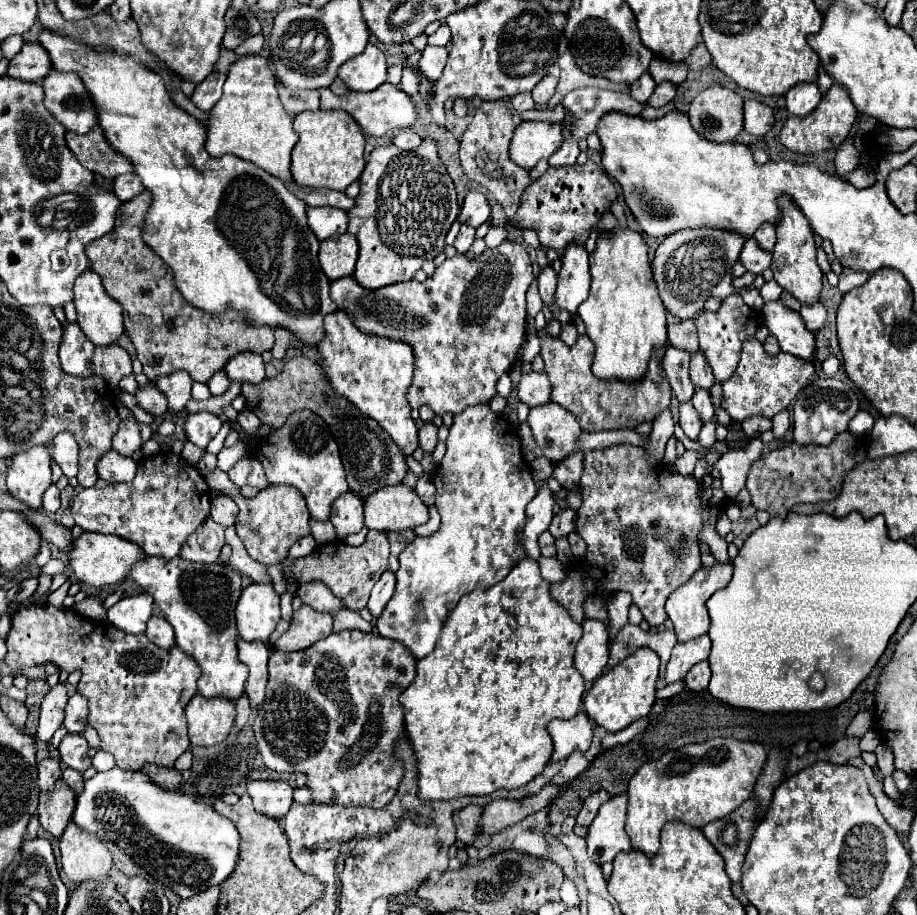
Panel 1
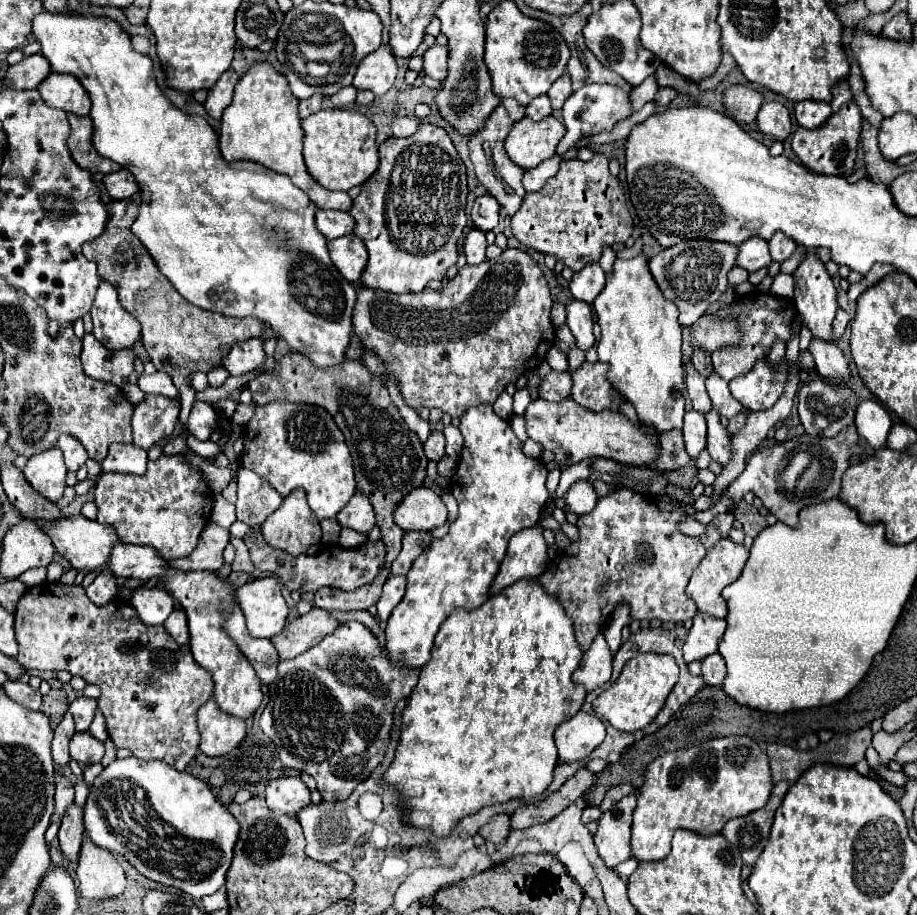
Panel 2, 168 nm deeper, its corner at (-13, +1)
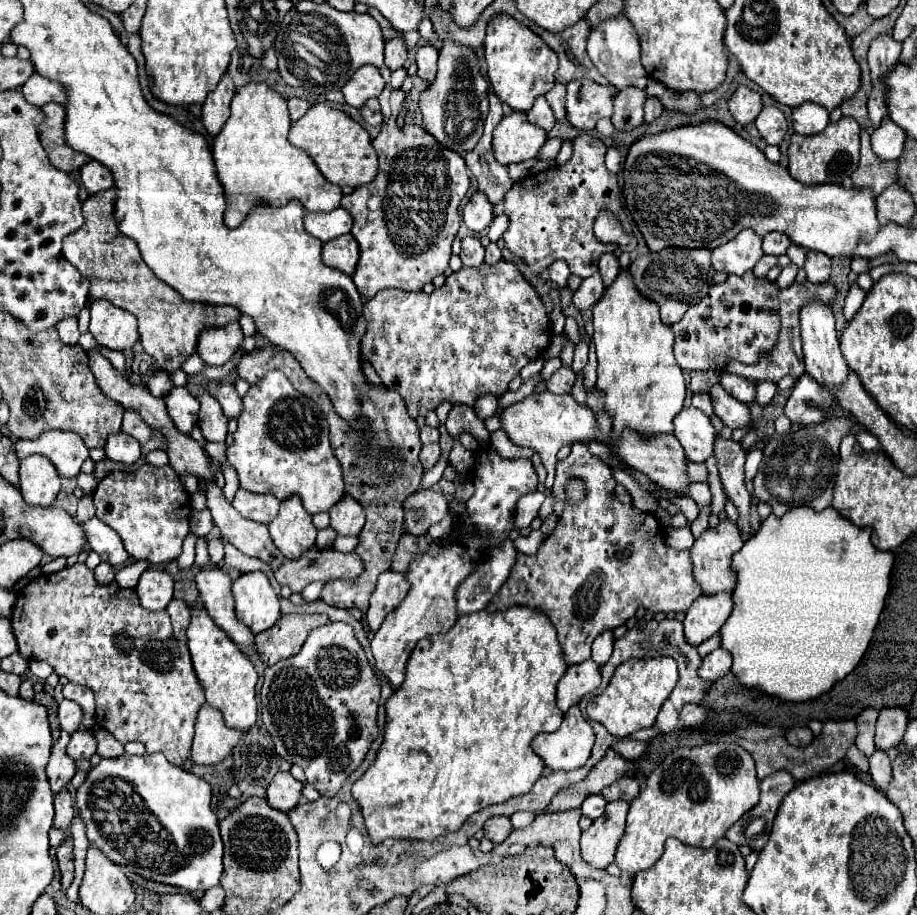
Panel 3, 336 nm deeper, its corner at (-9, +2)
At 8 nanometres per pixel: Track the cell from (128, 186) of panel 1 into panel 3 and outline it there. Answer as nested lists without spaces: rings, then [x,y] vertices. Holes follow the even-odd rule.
[[[89,160],[81,168],[81,180],[83,180],[83,186],[87,188],[89,194],[97,194],[107,188],[113,188],[113,172],[109,172],[107,166],[103,166],[95,160]]]

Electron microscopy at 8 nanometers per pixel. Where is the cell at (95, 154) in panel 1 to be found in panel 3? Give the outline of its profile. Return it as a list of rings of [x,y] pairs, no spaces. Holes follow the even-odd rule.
[[[45,104],[43,112],[47,120],[39,128],[39,136],[51,164],[65,172],[77,172],[83,164],[89,162],[89,156],[75,152],[65,142],[65,108],[61,104]]]

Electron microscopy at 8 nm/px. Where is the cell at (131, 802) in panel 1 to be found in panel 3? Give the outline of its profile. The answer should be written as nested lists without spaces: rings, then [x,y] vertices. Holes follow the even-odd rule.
[[[123,754],[119,758],[101,760],[77,788],[75,808],[87,826],[89,844],[99,848],[115,864],[121,864],[147,880],[179,886],[187,892],[207,892],[209,888],[219,886],[223,872],[223,842],[219,818],[211,810],[211,786],[203,778],[173,766],[165,756]]]

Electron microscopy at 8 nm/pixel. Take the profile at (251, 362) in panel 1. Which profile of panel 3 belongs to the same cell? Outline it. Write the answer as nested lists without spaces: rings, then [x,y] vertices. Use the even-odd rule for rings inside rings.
[[[237,322],[227,324],[225,328],[211,328],[211,330],[205,330],[205,336],[201,336],[197,354],[209,366],[223,366],[239,352],[243,340],[245,336]]]

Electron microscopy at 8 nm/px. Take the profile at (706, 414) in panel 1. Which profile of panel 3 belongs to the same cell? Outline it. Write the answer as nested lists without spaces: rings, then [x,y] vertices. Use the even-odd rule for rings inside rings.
[[[721,436],[715,438],[715,452],[713,456],[717,458],[717,468],[719,468],[719,476],[721,476],[721,484],[727,492],[727,496],[731,498],[731,502],[737,506],[739,510],[739,530],[743,540],[749,538],[749,506],[751,506],[751,494],[745,488],[745,480],[743,480],[743,464],[745,464],[745,456],[747,452],[743,450],[743,446],[735,440],[725,440]]]

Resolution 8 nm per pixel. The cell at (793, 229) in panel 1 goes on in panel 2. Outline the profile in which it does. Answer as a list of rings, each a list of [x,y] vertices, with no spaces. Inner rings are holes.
[[[805,253],[803,263],[793,273],[795,277],[795,307],[801,317],[801,325],[805,325],[813,339],[823,339],[827,343],[833,343],[833,319],[837,313],[837,291],[835,285],[825,269],[825,265],[815,257],[815,253]]]

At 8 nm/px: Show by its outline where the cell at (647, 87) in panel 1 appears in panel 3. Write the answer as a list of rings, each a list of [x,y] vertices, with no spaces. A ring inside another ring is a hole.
[[[625,88],[615,94],[615,112],[611,116],[613,126],[619,130],[631,130],[643,122],[643,102],[647,100],[645,90]]]

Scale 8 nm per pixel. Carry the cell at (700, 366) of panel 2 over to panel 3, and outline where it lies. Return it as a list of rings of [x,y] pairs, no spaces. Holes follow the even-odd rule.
[[[695,370],[691,372],[691,392],[709,392],[709,388],[719,382],[719,374],[713,372],[713,370]]]

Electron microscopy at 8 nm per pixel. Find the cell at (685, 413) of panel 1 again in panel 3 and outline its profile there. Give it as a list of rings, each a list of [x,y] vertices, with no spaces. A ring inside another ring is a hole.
[[[683,408],[675,416],[675,438],[681,442],[687,460],[705,462],[713,454],[713,440],[717,436],[709,416],[697,408]]]

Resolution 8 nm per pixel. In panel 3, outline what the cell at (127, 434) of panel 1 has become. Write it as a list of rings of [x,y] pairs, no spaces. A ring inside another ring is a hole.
[[[127,410],[125,416],[123,416],[123,432],[133,436],[135,440],[139,440],[141,444],[145,444],[151,438],[153,428],[139,416],[139,412]]]

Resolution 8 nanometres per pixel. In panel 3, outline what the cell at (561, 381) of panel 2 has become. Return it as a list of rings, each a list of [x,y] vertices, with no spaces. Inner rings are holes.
[[[563,366],[545,384],[547,384],[547,390],[553,394],[569,394],[573,388],[573,382],[575,382],[575,372]]]

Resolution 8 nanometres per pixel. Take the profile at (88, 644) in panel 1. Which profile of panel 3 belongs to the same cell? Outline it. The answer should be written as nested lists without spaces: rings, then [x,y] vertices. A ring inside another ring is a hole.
[[[75,564],[55,574],[41,574],[31,580],[21,590],[13,606],[11,624],[19,654],[27,662],[47,662],[53,666],[57,676],[65,676],[69,682],[83,684],[93,690],[97,702],[95,718],[101,728],[111,732],[121,744],[141,742],[145,744],[147,754],[161,752],[171,764],[183,766],[191,752],[195,714],[205,702],[205,690],[197,680],[187,646],[179,646],[177,650],[169,646],[173,642],[173,630],[165,610],[155,614],[145,612],[135,590],[127,590],[117,584],[101,586],[85,564]]]

